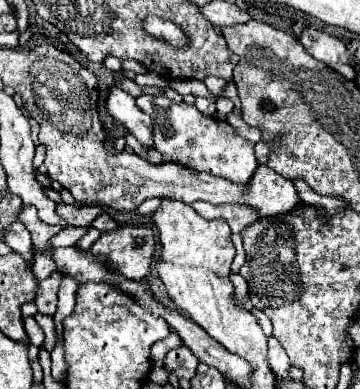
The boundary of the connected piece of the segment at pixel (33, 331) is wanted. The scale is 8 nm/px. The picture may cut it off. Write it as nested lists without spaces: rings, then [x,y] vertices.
[[[25,318],[25,332],[27,332],[27,336],[29,336],[29,342],[33,344],[33,346],[41,346],[43,344],[43,330],[41,330],[41,326],[35,322],[35,318]]]

